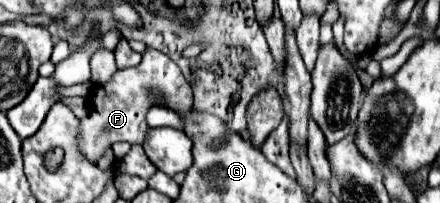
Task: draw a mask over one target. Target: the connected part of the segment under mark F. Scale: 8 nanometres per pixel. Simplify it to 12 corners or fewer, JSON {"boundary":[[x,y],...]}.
{"boundary":[[149,48],[93,88],[81,150],[97,162],[119,140],[143,144],[147,110],[187,112],[179,66]]}

